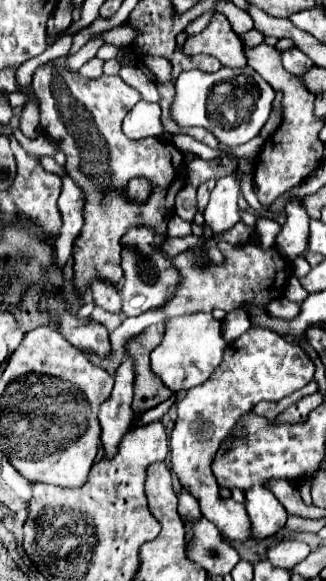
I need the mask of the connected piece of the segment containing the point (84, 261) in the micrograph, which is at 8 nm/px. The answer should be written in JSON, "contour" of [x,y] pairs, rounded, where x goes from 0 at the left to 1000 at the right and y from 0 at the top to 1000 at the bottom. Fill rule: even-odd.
{"contour":[[[156,107],[120,114],[101,127],[95,141],[107,162],[120,165],[120,200],[126,200],[126,220],[138,231],[150,231],[169,241],[193,244],[193,265],[206,269],[206,296],[242,317],[267,334],[267,355],[261,355],[261,386],[248,392],[248,403],[236,406],[236,430],[230,430],[230,499],[261,509],[285,489],[291,478],[322,478],[347,489],[365,489],[377,482],[371,465],[371,406],[414,386],[463,386],[469,392],[488,392],[488,406],[500,392],[512,392],[512,382],[531,365],[531,344],[543,330],[567,320],[567,272],[555,258],[543,258],[525,244],[500,238],[426,238],[402,241],[377,231],[371,210],[383,196],[433,172],[433,162],[383,145],[371,131],[304,131],[304,134],[261,134],[242,124],[212,124],[181,114],[163,114]],[[408,303],[451,303],[469,313],[469,334],[457,348],[445,351],[402,351],[383,348],[365,334],[365,324],[377,324]]]}

